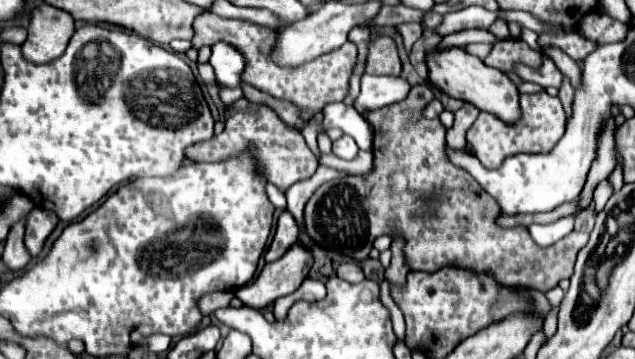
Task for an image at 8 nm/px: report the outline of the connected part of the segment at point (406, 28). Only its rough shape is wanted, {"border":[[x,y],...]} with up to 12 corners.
{"border":[[421,23],[397,25],[405,49],[421,37]]}

